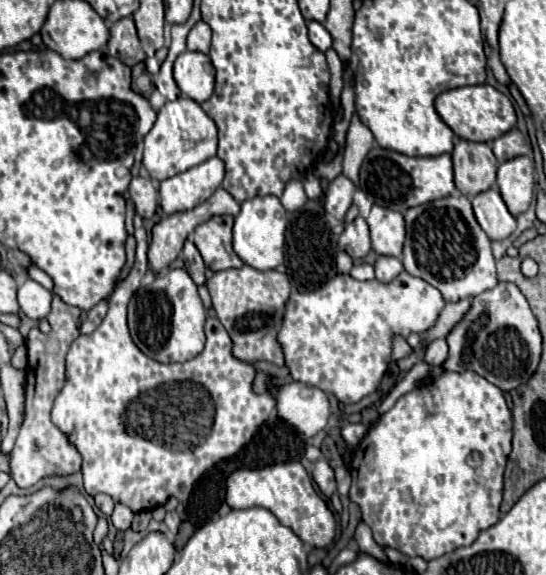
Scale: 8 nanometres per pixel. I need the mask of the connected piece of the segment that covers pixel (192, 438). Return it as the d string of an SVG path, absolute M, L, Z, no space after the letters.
M135 213L135 239L137 239L137 257L135 257L135 265L131 269L131 273L127 275L127 279L119 285L119 289L111 295L109 299L109 311L107 315L103 317L101 325L91 333L91 335L79 335L73 345L69 347L69 353L67 353L67 383L63 387L63 391L59 393L55 405L53 405L53 423L63 431L63 433L69 433L71 435L71 441L75 443L75 447L79 449L81 457L83 457L83 481L85 481L85 491L89 495L97 495L97 493L107 493L111 495L117 503L123 503L123 505L129 505L133 509L133 513L139 513L139 511L151 511L155 509L157 505L165 505L165 501L169 497L177 497L179 501L187 501L197 479L209 471L211 467L215 467L219 461L223 459L229 459L233 455L237 455L247 443L249 439L255 435L255 431L259 429L259 425L263 425L265 421L273 421L277 419L277 409L275 409L275 399L269 391L257 395L253 391L253 379L255 379L255 367L251 363L245 363L241 359L237 359L231 351L231 339L225 331L225 327L221 325L221 321L217 321L215 317L207 317L207 323L205 323L205 337L207 337L207 343L205 343L205 349L193 357L191 361L185 361L185 363L159 363L155 359L149 359L129 337L129 329L127 329L127 303L129 303L129 297L137 291L139 287L139 281L141 277L145 275L147 271L147 231L143 227L143 219Z

